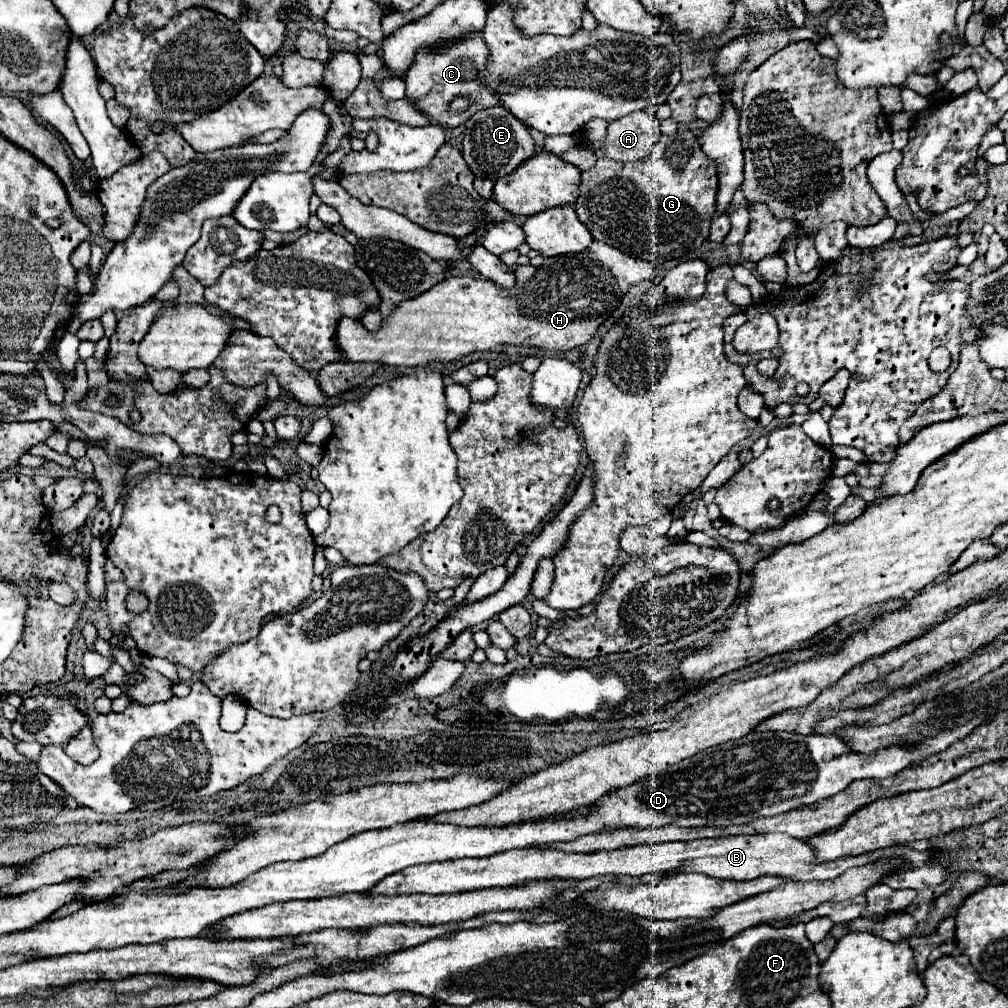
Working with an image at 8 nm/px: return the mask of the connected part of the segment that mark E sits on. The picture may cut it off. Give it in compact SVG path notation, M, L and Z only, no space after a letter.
M497 105L497 107L483 109L471 115L471 119L467 119L461 155L475 177L491 179L495 183L503 175L515 171L523 161L531 159L535 155L535 145L527 127L519 119L515 119L505 107Z

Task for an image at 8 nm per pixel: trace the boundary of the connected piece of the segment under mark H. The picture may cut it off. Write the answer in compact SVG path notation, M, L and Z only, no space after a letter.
M593 241L587 251L575 255L547 257L543 265L517 265L515 287L501 289L495 283L475 277L447 277L423 295L403 301L377 333L369 333L357 319L341 319L337 343L347 361L383 361L395 367L425 367L429 363L451 363L479 351L495 351L499 345L529 345L545 351L569 351L587 343L599 325L619 307L631 285L643 283L653 275L645 259L635 259L611 245Z

